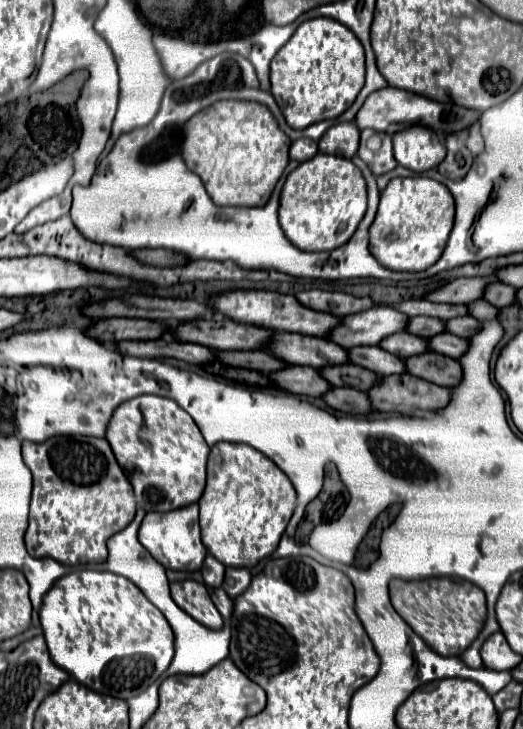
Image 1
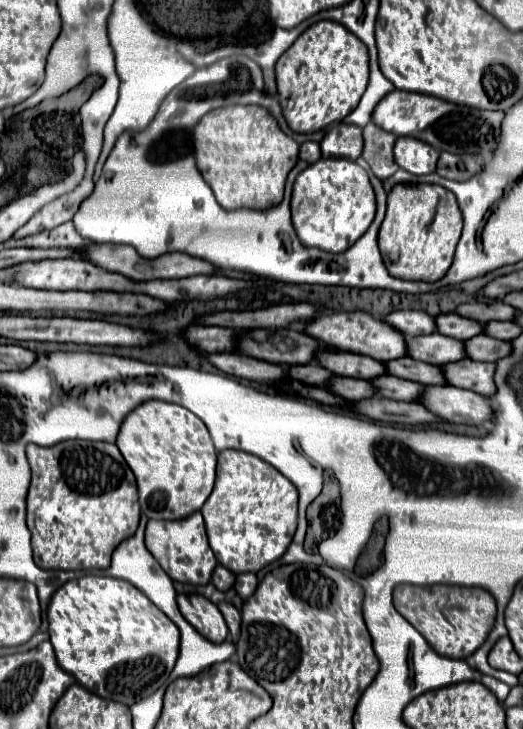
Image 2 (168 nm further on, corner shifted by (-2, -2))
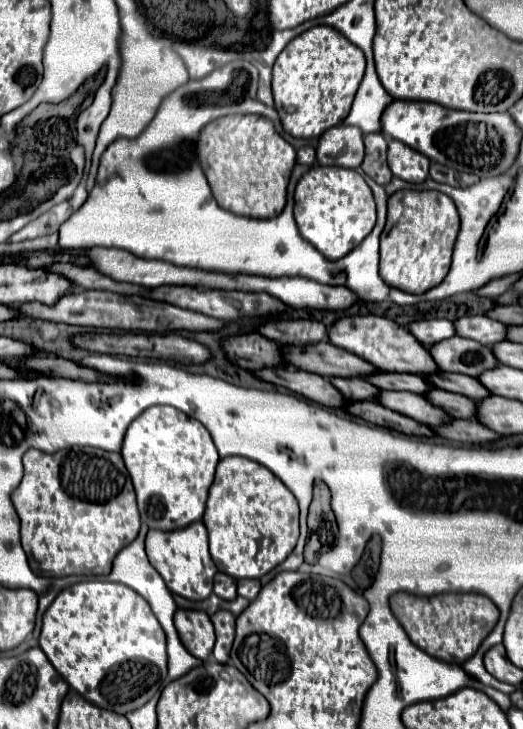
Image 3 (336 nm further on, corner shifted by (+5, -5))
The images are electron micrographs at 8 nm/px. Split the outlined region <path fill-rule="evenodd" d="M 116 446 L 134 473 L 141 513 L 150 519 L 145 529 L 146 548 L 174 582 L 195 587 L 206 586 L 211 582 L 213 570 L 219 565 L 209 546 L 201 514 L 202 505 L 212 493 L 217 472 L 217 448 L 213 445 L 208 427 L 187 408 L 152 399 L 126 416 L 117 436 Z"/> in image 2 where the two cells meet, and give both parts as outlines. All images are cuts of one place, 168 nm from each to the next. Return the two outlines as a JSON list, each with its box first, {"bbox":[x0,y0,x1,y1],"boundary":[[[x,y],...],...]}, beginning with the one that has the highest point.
[{"bbox":[116,399,217,521],"boundary":[[[152,399],[126,416],[117,436],[116,446],[134,473],[141,513],[149,519],[168,521],[182,520],[194,512],[201,511],[214,487],[217,448],[213,445],[208,427],[196,414],[183,406]]]},{"bbox":[145,511,219,586],"boundary":[[[201,511],[182,520],[156,520],[147,522],[145,545],[164,572],[174,582],[206,586],[211,582],[213,570],[219,565],[214,551],[209,546],[204,518]]]}]

